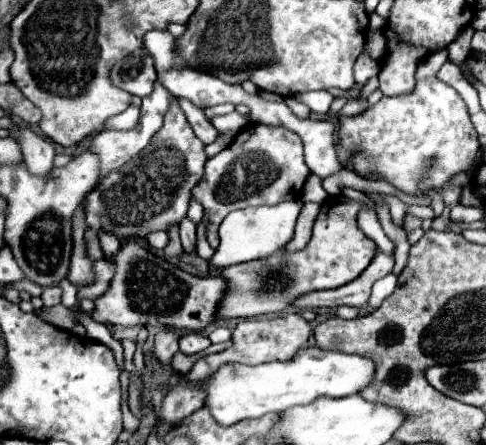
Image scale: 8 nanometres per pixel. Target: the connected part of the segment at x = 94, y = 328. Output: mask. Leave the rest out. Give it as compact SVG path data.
M81 314L78 316L78 320L85 327L89 339L98 341L112 349L116 357L116 363L122 371L124 369L124 358L121 342L113 337L106 325L94 321L90 316Z

